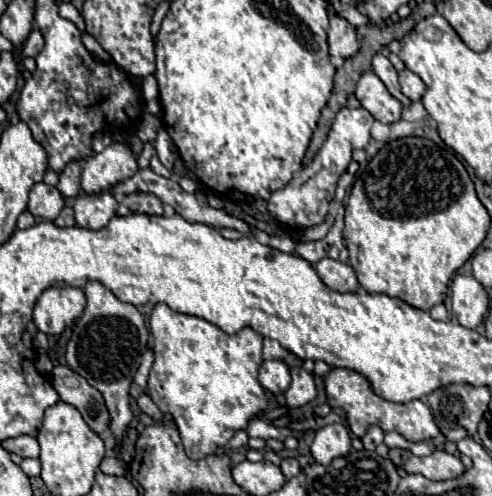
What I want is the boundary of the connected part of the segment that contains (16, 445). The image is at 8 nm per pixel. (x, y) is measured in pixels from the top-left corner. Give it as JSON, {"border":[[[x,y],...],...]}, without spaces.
{"border":[[[34,436],[10,438],[10,440],[4,440],[2,446],[4,446],[8,452],[20,454],[22,458],[38,458],[38,454],[40,454],[40,448],[38,448],[38,442],[36,442]]]}

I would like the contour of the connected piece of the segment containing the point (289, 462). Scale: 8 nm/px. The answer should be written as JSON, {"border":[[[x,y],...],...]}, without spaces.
{"border":[[[284,458],[282,464],[280,464],[280,468],[282,468],[282,472],[284,472],[286,478],[292,478],[292,476],[296,476],[300,472],[300,464],[298,464],[296,458]]]}

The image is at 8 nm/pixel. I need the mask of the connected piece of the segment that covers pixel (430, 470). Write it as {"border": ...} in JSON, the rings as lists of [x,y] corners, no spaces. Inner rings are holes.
{"border":[[[390,448],[388,458],[396,466],[398,466],[398,462],[402,462],[402,468],[408,474],[422,474],[430,480],[448,480],[448,478],[456,478],[464,472],[464,464],[460,462],[460,458],[456,458],[454,454],[448,454],[446,450],[434,450],[430,456],[418,458],[410,450]]]}

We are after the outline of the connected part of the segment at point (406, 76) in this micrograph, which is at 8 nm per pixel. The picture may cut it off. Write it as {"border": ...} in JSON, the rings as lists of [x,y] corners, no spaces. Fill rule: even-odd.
{"border":[[[402,70],[402,72],[398,72],[398,76],[400,76],[400,86],[402,86],[402,94],[404,96],[408,96],[412,102],[416,102],[416,100],[420,100],[422,98],[422,94],[424,94],[424,82],[420,80],[420,76],[416,76],[414,72],[410,72],[410,70]]]}

